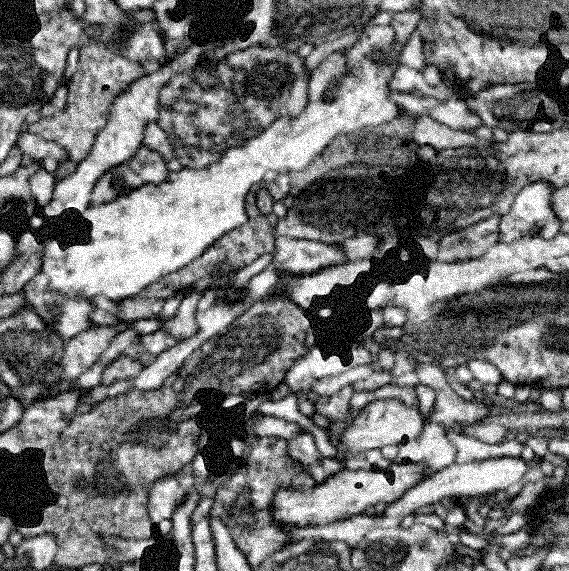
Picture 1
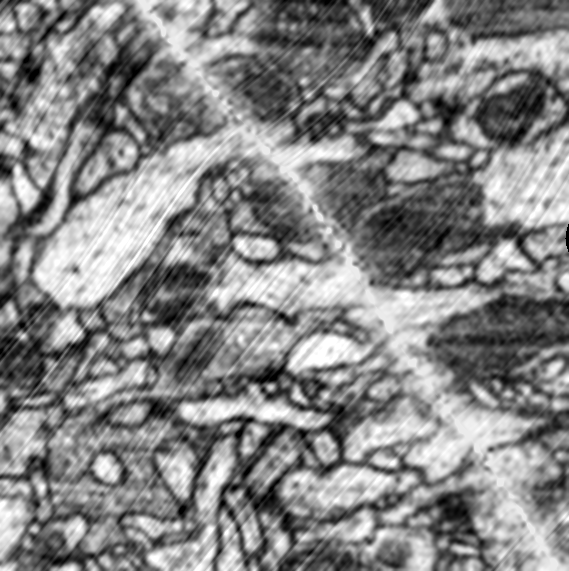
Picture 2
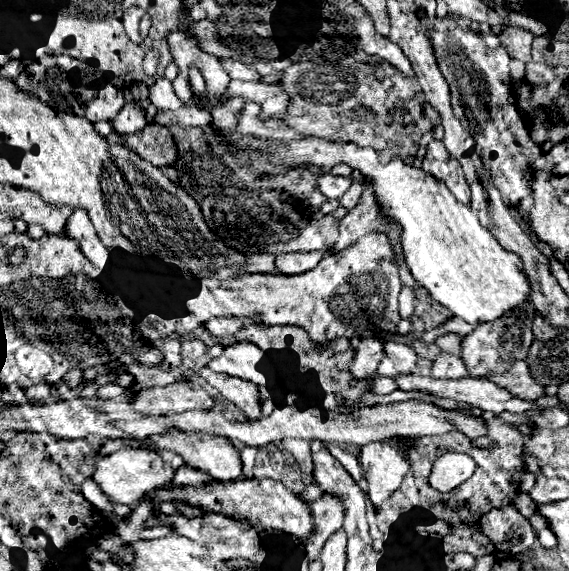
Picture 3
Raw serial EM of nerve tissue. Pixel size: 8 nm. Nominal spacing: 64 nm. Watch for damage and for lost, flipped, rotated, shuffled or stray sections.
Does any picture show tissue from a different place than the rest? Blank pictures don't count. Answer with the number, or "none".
none

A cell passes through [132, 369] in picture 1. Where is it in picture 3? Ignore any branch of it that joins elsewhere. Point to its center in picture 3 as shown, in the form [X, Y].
[449, 368]

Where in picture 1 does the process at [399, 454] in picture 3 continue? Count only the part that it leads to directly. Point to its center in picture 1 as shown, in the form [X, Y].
[165, 495]

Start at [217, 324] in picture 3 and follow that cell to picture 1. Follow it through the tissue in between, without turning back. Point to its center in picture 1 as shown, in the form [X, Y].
[393, 316]

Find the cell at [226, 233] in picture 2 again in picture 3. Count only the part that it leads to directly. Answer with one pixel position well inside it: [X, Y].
[364, 217]

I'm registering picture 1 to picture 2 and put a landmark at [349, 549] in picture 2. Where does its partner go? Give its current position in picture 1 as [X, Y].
[336, 554]

